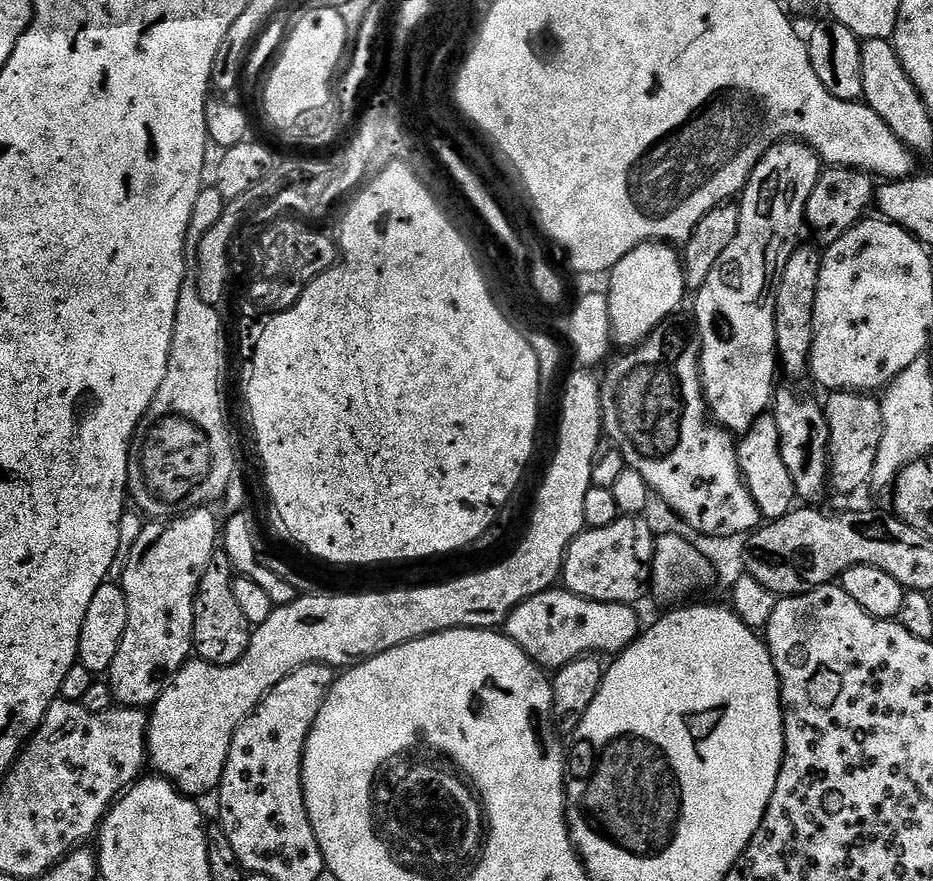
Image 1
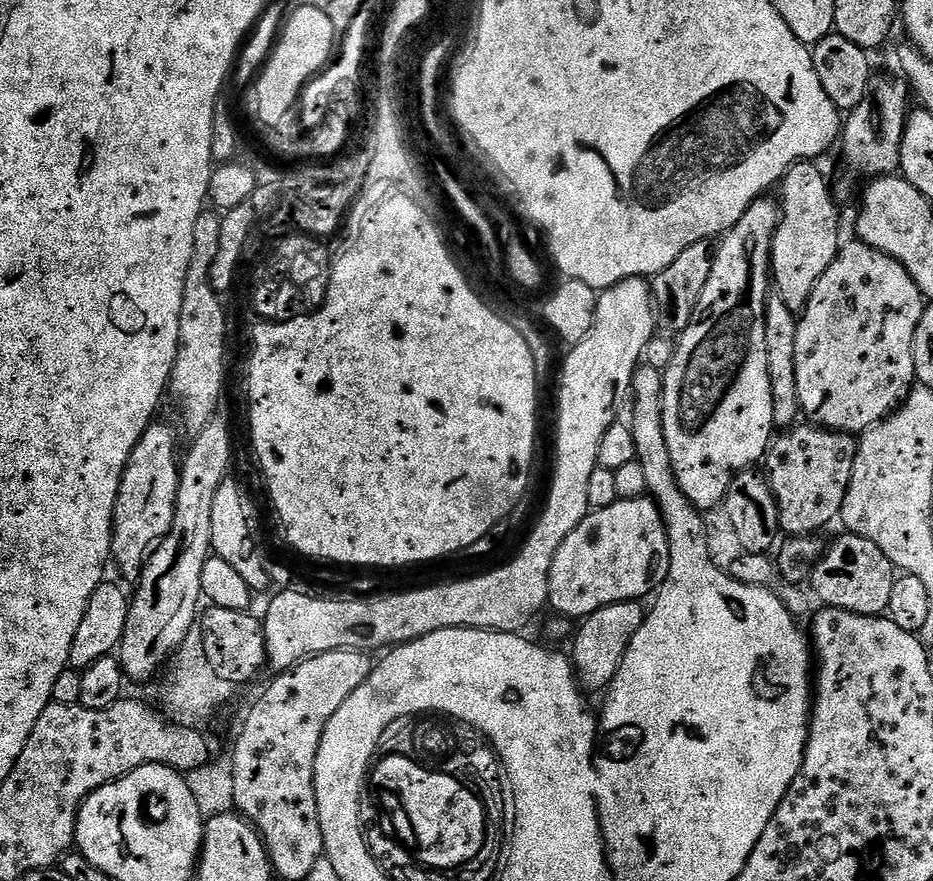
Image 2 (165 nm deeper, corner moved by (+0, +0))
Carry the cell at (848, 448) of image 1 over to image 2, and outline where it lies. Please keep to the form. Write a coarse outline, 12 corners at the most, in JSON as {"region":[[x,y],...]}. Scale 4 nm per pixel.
{"region":[[808,422],[769,444],[780,532],[839,517],[855,435]]}

